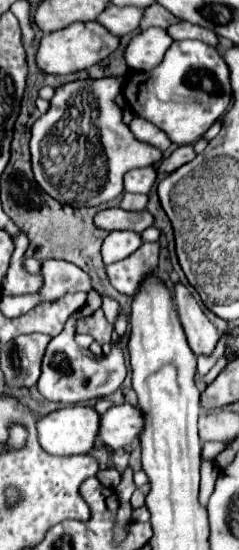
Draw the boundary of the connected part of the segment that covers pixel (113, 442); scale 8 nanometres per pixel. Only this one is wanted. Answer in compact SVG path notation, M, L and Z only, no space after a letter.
M122 403L108 409L100 419L100 439L110 449L124 449L144 429L144 413L140 413L138 405Z

